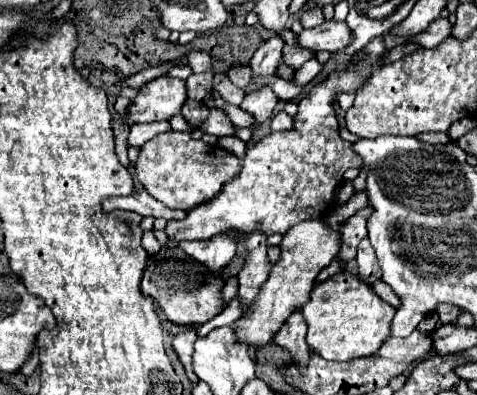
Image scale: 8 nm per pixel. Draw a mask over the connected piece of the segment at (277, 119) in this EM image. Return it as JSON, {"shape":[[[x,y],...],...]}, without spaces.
{"shape":[[[279,111],[271,119],[271,131],[283,131],[283,129],[291,129],[291,117],[285,111]]]}

